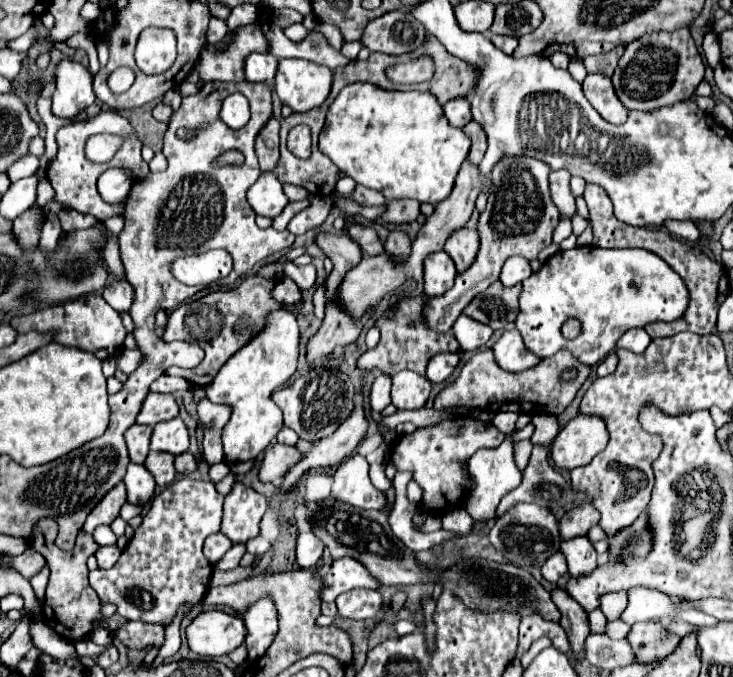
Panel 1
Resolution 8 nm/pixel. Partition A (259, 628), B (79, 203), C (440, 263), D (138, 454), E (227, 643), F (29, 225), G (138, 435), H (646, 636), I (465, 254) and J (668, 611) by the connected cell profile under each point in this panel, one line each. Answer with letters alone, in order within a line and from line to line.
A
B
C
D G
E
F
H
I
J

